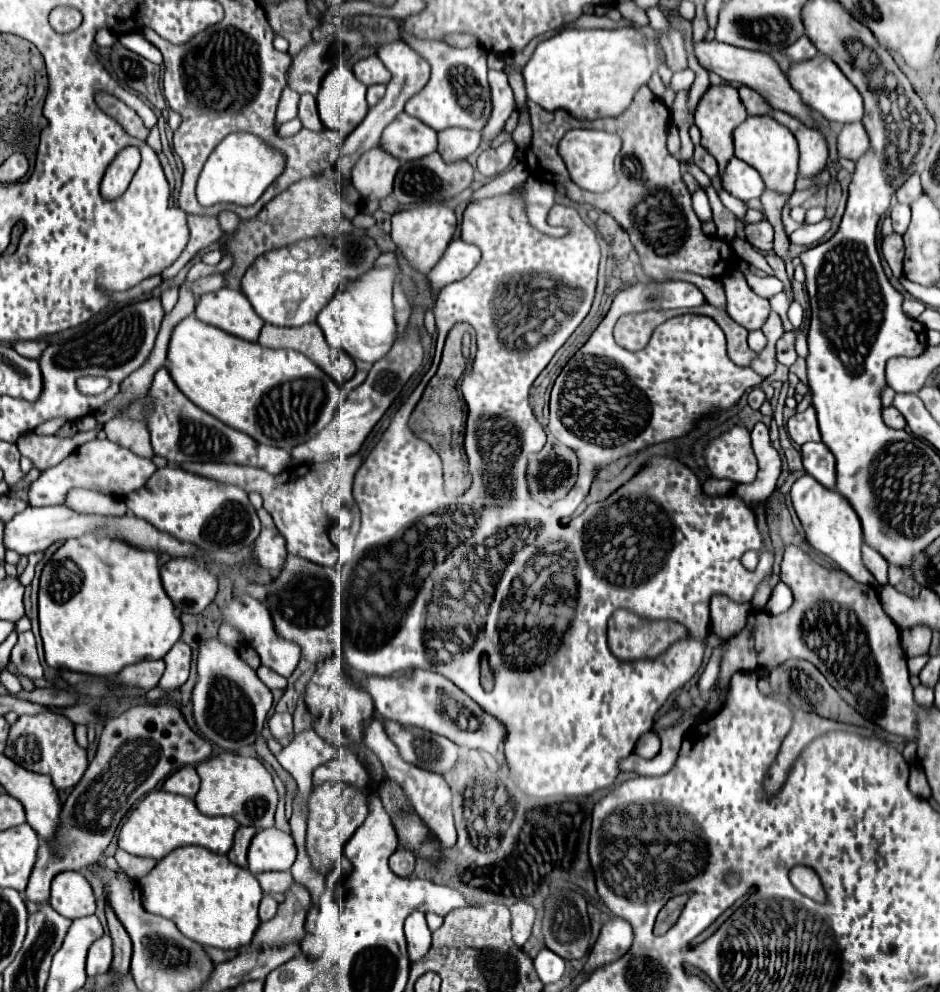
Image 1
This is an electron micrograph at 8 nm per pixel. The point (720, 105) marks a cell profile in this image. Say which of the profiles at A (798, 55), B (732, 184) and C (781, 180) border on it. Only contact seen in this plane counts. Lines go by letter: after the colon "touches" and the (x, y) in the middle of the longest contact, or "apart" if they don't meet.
A: apart
B: touches (726, 167)
C: touches (733, 135)

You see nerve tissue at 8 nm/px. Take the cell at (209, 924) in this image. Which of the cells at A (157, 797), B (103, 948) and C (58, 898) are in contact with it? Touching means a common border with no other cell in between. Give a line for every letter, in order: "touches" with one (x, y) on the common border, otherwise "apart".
A: touches (192, 844)
B: apart
C: apart

